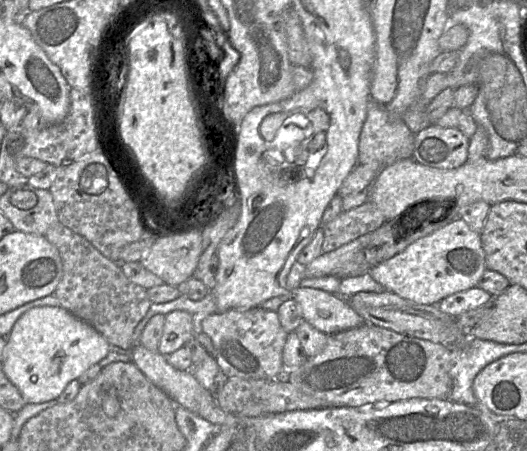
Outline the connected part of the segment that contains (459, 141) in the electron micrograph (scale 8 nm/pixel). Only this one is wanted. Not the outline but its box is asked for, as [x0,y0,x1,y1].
[412,123,469,169]

